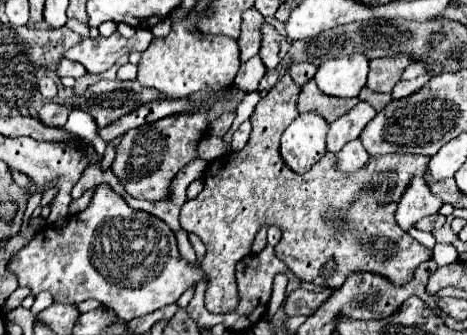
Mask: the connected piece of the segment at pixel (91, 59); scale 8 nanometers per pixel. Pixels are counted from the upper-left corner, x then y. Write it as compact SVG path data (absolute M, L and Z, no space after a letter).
M145 28L137 30L137 34L129 40L115 30L109 38L105 36L83 38L79 44L75 44L65 52L65 58L81 62L91 74L101 74L109 70L119 56L129 54L133 50L139 50L139 52L147 50L151 40L153 40L153 34Z

